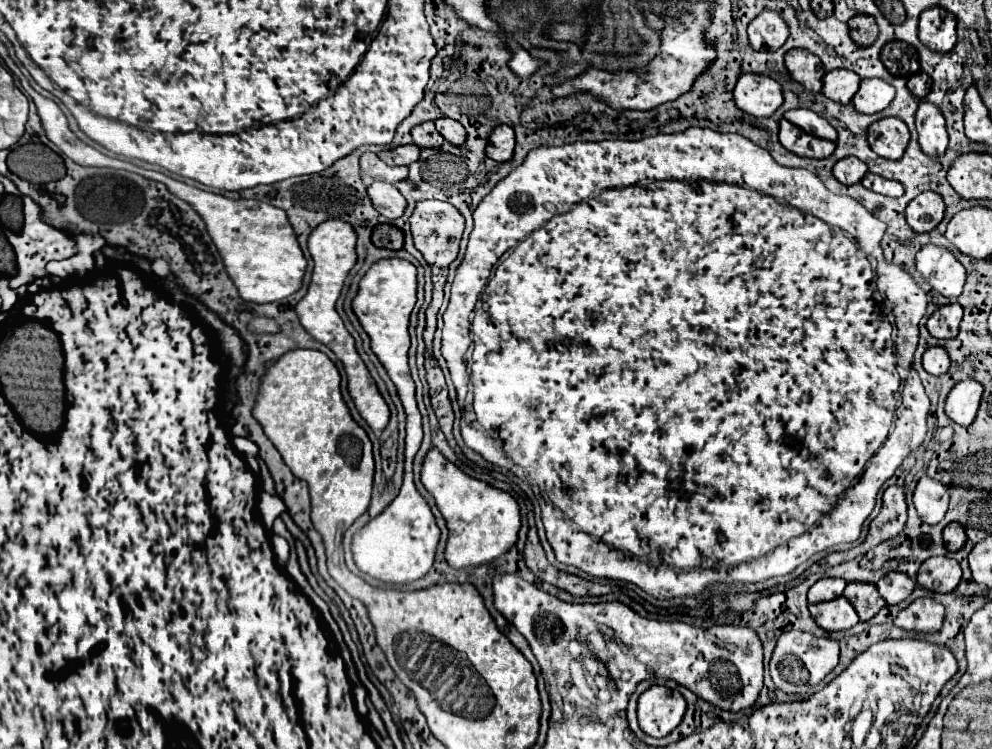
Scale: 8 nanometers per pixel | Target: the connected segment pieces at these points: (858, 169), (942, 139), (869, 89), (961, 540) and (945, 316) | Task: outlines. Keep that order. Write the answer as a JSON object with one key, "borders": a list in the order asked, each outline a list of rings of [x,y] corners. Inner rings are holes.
{"borders":[[[[844,157],[834,165],[834,177],[842,183],[842,185],[854,185],[860,183],[862,177],[868,173],[866,165],[856,159],[856,157]]],[[[922,101],[916,111],[916,131],[918,131],[918,141],[924,153],[930,157],[942,157],[946,147],[948,147],[948,133],[946,133],[946,123],[944,115],[938,105],[930,101]]],[[[862,79],[852,105],[860,113],[878,113],[892,103],[894,93],[894,87],[882,79]]],[[[950,523],[944,527],[944,547],[948,551],[960,551],[962,545],[966,543],[966,533],[960,523]]],[[[956,301],[938,307],[926,321],[926,329],[936,339],[952,339],[958,333],[958,325],[962,321],[962,309]]]]}

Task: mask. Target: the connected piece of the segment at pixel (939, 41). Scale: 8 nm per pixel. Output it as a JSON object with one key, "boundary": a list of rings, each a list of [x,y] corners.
{"boundary":[[[942,7],[926,9],[920,15],[918,37],[932,51],[950,51],[956,45],[956,17]]]}

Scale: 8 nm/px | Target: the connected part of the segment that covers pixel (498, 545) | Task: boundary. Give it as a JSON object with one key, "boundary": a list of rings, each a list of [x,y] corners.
{"boundary":[[[432,447],[422,465],[422,483],[434,497],[442,517],[448,525],[446,561],[454,569],[476,567],[494,561],[504,555],[518,539],[520,509],[512,495],[500,491],[484,481],[478,481],[462,473],[452,461],[448,461],[436,447]]]}

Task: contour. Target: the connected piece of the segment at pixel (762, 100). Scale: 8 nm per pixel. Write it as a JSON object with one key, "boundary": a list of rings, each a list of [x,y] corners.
{"boundary":[[[744,73],[734,89],[736,105],[754,117],[770,117],[784,101],[782,87],[768,75]]]}

